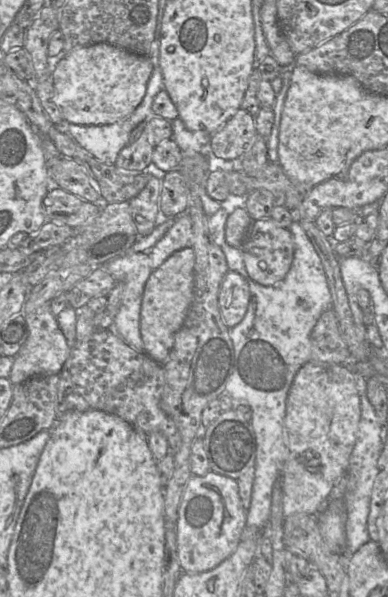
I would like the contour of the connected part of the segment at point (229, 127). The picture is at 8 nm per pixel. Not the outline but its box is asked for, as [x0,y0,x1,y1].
[210,108,256,161]

